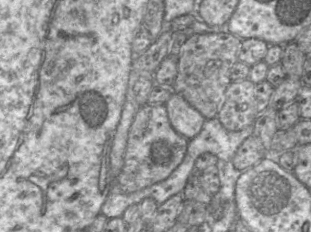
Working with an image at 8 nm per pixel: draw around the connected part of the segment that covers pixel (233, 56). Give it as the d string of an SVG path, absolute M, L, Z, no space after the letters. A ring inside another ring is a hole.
M208 33L187 38L176 58L177 74L173 83L174 92L182 95L207 120L217 118L225 92L231 81L231 68L239 61L242 40L229 33Z

